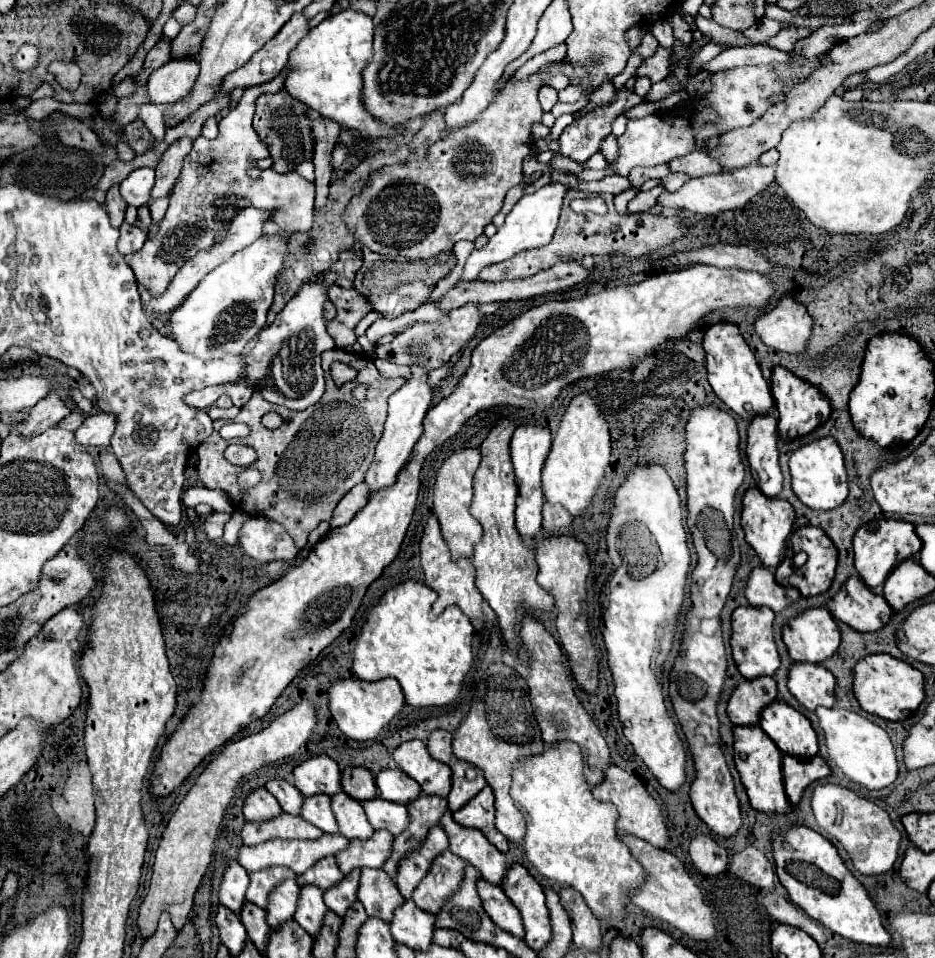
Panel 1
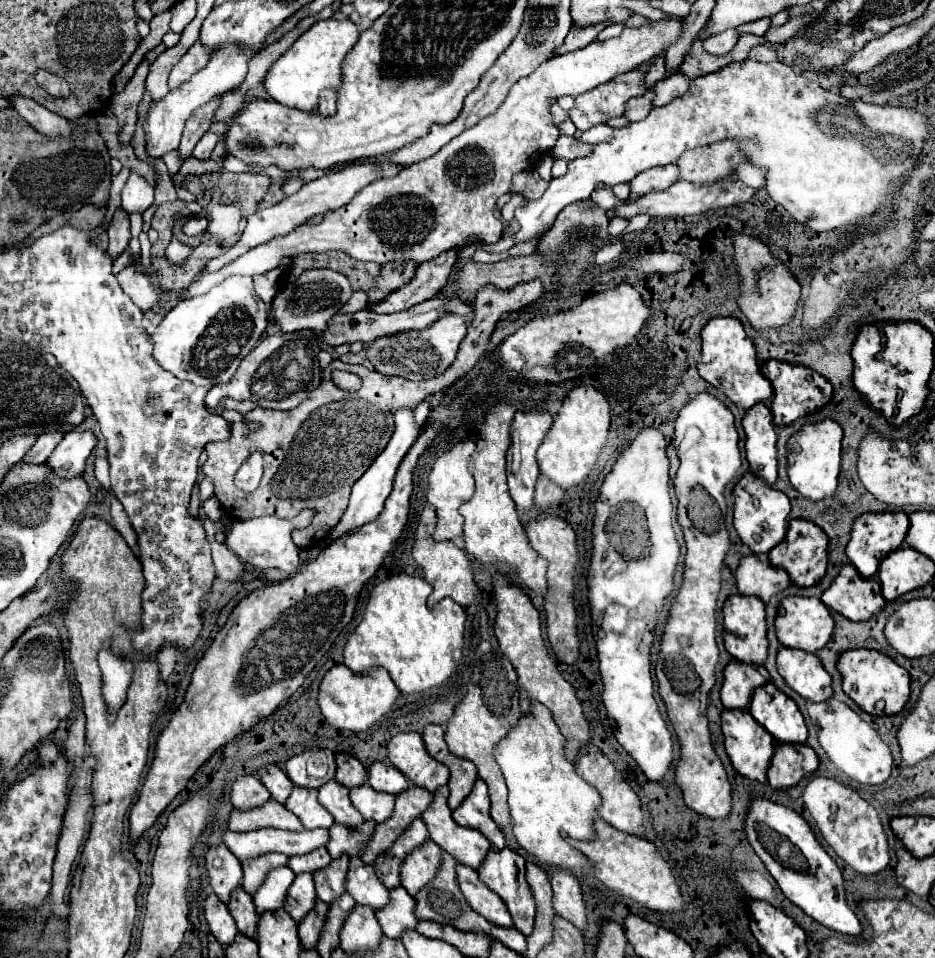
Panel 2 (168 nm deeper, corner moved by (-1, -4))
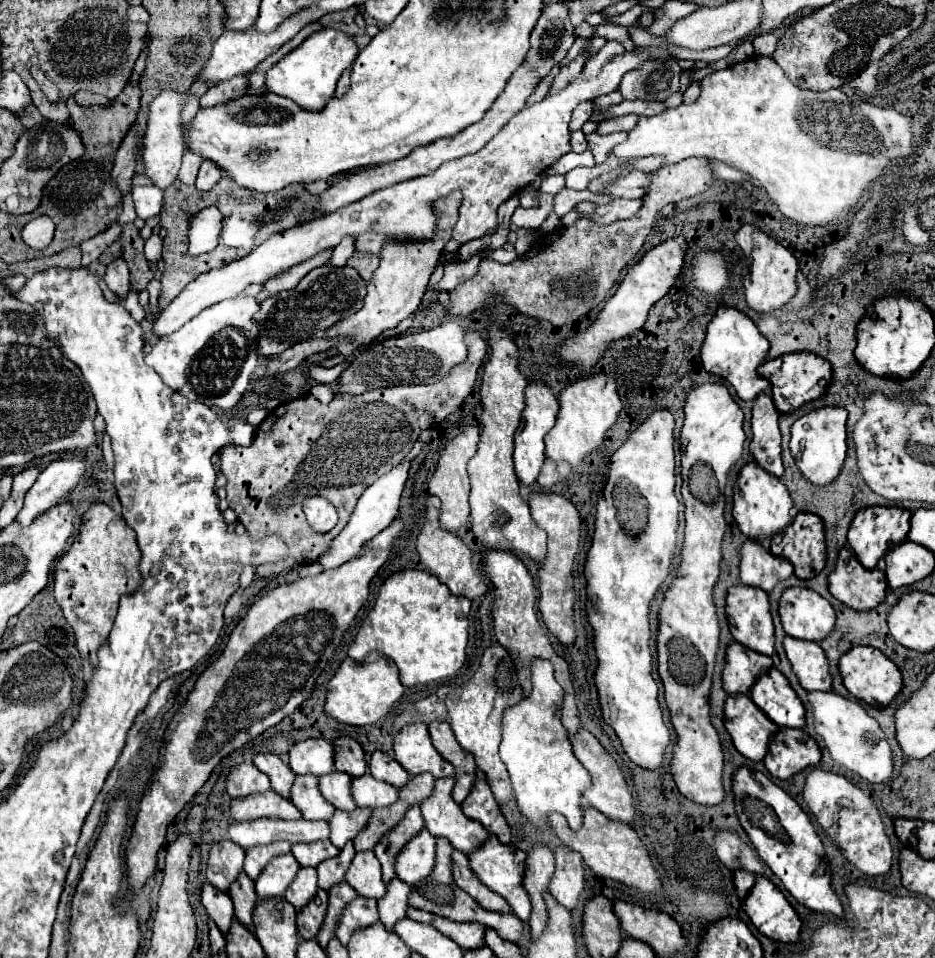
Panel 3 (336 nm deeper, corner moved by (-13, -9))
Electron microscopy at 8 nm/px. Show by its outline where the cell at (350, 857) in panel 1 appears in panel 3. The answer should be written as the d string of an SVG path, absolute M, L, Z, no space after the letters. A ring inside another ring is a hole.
M361 808L351 810L351 812L335 810L329 822L329 830L331 830L329 840L337 848L343 848L347 840L353 840L355 834L359 834L367 826L369 816L371 816L371 810L361 810Z

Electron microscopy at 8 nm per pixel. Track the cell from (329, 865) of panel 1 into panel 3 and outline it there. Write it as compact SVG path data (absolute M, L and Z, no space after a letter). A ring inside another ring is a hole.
M319 840L319 842L309 842L309 844L305 842L293 844L291 852L301 866L317 866L319 862L339 854L339 848L335 848L331 840Z

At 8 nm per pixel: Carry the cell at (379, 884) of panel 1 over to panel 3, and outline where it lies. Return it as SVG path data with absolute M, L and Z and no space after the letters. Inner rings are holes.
M371 850L355 854L355 858L345 874L345 880L361 896L381 898L385 894L385 882L381 880L381 866Z

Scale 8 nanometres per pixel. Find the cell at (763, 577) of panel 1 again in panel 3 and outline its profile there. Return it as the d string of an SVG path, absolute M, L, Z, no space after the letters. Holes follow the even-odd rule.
M747 540L741 546L739 570L743 584L759 586L765 592L771 592L779 580L793 574L791 564L785 558L773 556L765 546L761 546L761 542L755 540Z

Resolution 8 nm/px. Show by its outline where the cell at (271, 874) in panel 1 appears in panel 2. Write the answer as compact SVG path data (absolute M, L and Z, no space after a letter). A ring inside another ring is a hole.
M269 853L267 857L255 857L255 861L243 861L243 889L247 889L249 895L255 895L255 891L261 887L269 871L287 865L289 857L281 853Z

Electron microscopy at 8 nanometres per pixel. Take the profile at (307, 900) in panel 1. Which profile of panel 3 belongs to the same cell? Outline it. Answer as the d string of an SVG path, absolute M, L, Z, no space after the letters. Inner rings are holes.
M305 866L305 868L299 868L299 874L291 882L291 886L285 890L285 898L287 898L287 902L291 902L299 910L315 896L317 888L319 888L317 886L317 872L311 866Z

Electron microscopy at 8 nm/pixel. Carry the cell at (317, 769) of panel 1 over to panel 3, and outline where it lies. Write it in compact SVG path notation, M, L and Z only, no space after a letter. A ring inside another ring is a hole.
M307 738L289 750L289 766L295 774L329 774L335 770L333 746L323 738Z

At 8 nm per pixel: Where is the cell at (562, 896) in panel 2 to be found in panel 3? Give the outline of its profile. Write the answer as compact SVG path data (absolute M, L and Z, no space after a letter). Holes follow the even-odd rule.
M561 846L555 848L555 872L549 882L549 892L559 904L573 910L583 892L583 860L581 854Z

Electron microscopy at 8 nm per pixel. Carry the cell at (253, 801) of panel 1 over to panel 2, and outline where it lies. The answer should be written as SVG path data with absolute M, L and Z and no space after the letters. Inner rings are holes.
M253 775L239 777L231 787L231 803L239 811L251 811L255 807L265 805L269 799L271 799L271 795L267 793L265 785L259 779L255 779Z

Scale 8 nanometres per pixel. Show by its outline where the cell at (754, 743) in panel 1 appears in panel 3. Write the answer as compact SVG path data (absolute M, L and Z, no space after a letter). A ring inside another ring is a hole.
M735 694L725 700L725 728L733 738L735 748L747 756L749 760L761 760L767 754L767 744L771 734L779 730L775 722L771 722L749 696Z

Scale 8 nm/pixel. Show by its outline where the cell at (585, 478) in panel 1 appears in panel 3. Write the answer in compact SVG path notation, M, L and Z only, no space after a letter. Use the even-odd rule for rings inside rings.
M591 374L579 378L561 390L557 402L559 402L559 412L555 426L545 436L545 456L555 462L565 460L571 466L577 466L579 462L583 462L585 456L589 456L603 444L605 432L611 428L611 424L615 422L617 414L623 408L617 394L615 378L605 374Z

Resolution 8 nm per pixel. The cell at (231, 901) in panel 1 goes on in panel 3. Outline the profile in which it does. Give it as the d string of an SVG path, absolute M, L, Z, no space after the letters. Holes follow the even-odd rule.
M215 842L209 852L207 860L207 880L217 888L227 892L227 886L239 876L239 870L243 870L243 858L245 850L231 842Z

